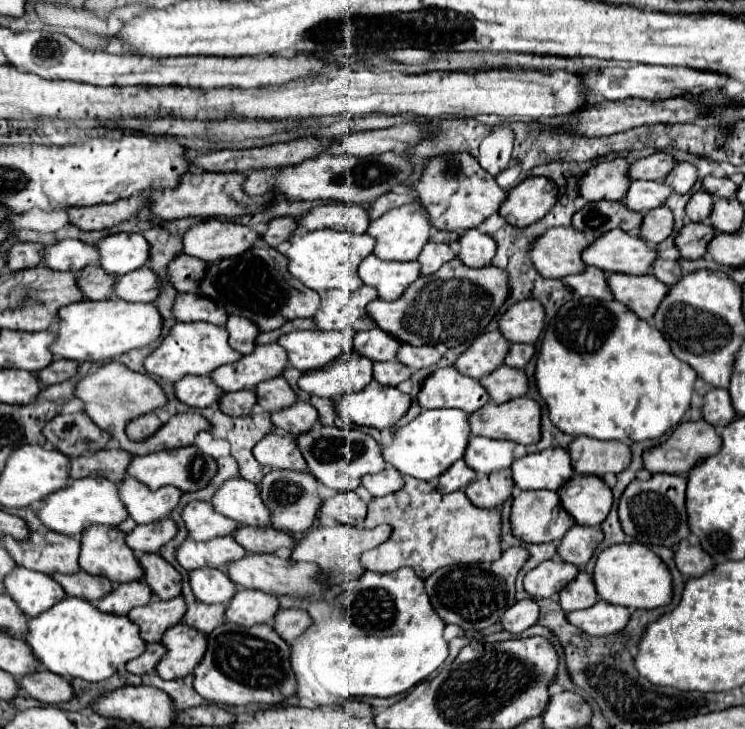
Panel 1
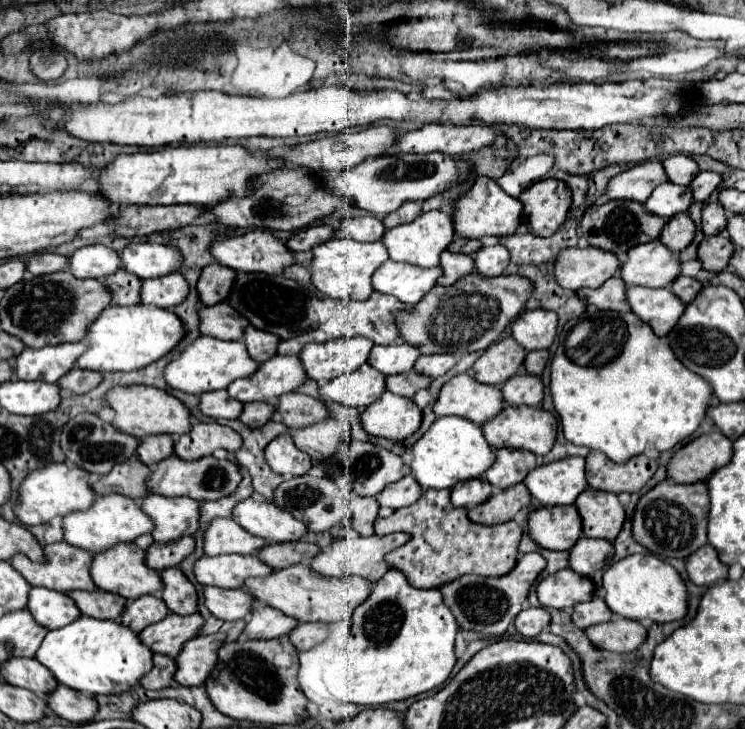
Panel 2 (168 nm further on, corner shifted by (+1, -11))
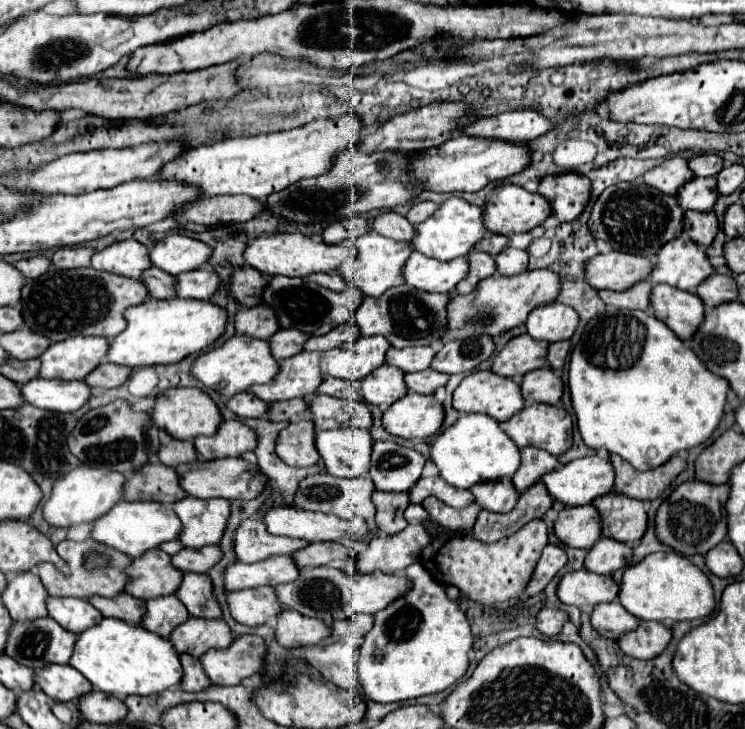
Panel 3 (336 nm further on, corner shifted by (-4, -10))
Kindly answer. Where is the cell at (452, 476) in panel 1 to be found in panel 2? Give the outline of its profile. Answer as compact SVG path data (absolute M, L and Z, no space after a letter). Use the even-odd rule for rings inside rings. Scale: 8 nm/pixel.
M469 479L465 483L457 483L451 489L451 503L455 507L473 507L483 503L491 495L493 487L485 479Z

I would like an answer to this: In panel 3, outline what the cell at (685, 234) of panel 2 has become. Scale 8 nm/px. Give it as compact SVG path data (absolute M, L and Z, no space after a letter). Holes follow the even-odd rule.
M688 210L684 220L684 232L702 248L708 248L718 234L718 218L714 212Z

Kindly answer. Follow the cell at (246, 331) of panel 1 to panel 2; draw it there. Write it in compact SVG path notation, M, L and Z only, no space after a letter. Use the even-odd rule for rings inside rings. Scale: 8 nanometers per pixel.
M247 327L245 333L243 333L243 343L249 351L249 357L257 363L263 363L265 359L273 357L275 351L277 351L277 343L279 343L279 337L273 335L273 333L265 333L265 331L259 331L255 327Z

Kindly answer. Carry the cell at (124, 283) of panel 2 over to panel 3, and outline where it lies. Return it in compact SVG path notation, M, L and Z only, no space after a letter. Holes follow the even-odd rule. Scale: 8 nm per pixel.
M152 266L150 270L144 270L144 284L150 290L152 298L174 298L174 276L166 274L164 270L158 270Z

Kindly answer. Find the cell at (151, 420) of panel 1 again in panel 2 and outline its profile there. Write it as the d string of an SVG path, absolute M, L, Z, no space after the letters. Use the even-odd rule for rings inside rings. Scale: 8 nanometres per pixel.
M149 435L139 441L135 457L145 465L155 465L173 453L173 437L171 435Z

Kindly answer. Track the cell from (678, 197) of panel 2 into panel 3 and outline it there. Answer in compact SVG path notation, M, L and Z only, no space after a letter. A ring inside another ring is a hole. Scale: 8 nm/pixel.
M692 178L678 190L678 202L684 210L708 212L718 200L718 182L716 178Z

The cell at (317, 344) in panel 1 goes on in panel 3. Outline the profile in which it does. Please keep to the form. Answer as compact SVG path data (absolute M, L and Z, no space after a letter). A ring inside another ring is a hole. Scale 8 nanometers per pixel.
M360 336L354 342L324 352L322 372L348 382L358 382L386 362L388 348L390 342L382 336Z

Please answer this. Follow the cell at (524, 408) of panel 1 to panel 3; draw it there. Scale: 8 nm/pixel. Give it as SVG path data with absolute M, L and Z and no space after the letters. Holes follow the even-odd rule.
M530 404L524 410L520 410L518 414L514 414L510 420L502 422L500 426L516 442L518 448L536 446L536 448L550 452L552 456L560 456L572 448L572 440L570 440L572 426L574 426L572 416L564 408L556 408L552 404Z

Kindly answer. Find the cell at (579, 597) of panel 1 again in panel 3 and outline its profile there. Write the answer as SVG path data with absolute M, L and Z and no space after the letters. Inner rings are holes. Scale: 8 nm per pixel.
M618 600L608 604L598 604L592 612L592 626L600 634L612 634L612 640L618 640L624 632L636 630L638 618L634 618Z

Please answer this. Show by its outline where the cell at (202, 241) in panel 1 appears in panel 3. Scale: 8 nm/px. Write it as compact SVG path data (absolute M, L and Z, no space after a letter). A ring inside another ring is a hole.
M296 232L296 234L272 234L260 236L252 240L244 252L244 260L248 266L260 270L266 276L310 276L316 272L332 272L338 270L346 258L354 258L356 250L352 244L324 244L314 242L312 238Z

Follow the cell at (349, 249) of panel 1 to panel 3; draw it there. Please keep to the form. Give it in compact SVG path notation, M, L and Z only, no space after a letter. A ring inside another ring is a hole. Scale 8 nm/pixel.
M368 232L364 236L356 238L354 244L358 248L358 256L352 262L344 262L338 272L346 280L350 280L354 286L358 286L364 292L364 296L378 298L390 286L402 284L402 266L406 264L406 258L412 254L410 242L398 242L398 240L392 240L392 238Z

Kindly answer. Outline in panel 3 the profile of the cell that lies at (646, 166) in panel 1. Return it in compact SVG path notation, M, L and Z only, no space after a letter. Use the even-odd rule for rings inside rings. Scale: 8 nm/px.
M702 154L690 160L690 168L696 176L716 176L724 168L724 160L716 154Z

